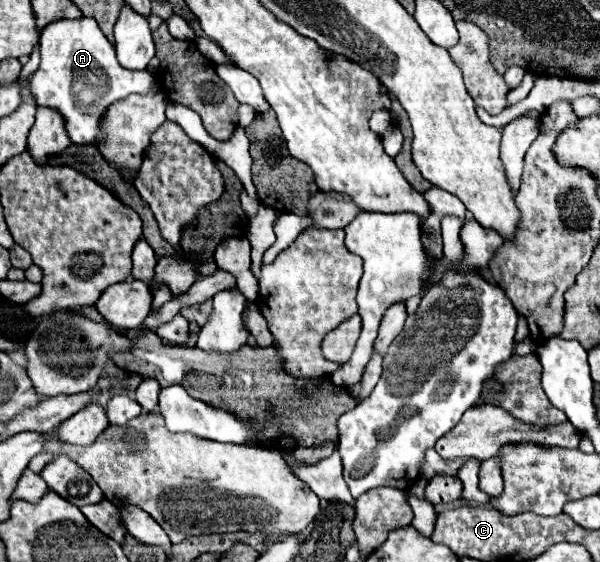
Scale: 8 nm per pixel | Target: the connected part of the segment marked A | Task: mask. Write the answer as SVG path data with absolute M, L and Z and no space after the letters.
M90 17L58 19L44 25L40 33L42 61L30 81L30 91L38 105L54 107L62 113L72 143L98 145L102 139L98 121L110 103L128 97L130 93L148 95L158 91L156 79L148 69L128 71L118 63L114 47Z

